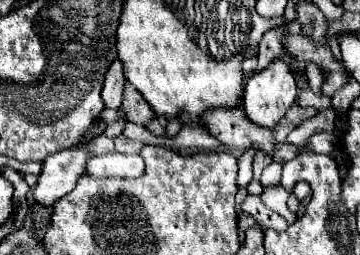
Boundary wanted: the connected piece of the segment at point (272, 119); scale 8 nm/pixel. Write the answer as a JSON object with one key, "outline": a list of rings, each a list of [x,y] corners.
{"outline":[[[274,60],[274,62],[270,62],[270,66],[266,70],[254,74],[248,80],[248,84],[244,86],[242,108],[248,116],[248,120],[272,130],[280,124],[286,110],[296,102],[296,96],[298,96],[298,86],[296,86],[296,78],[292,76],[292,70],[288,70],[288,64],[284,60]]]}

